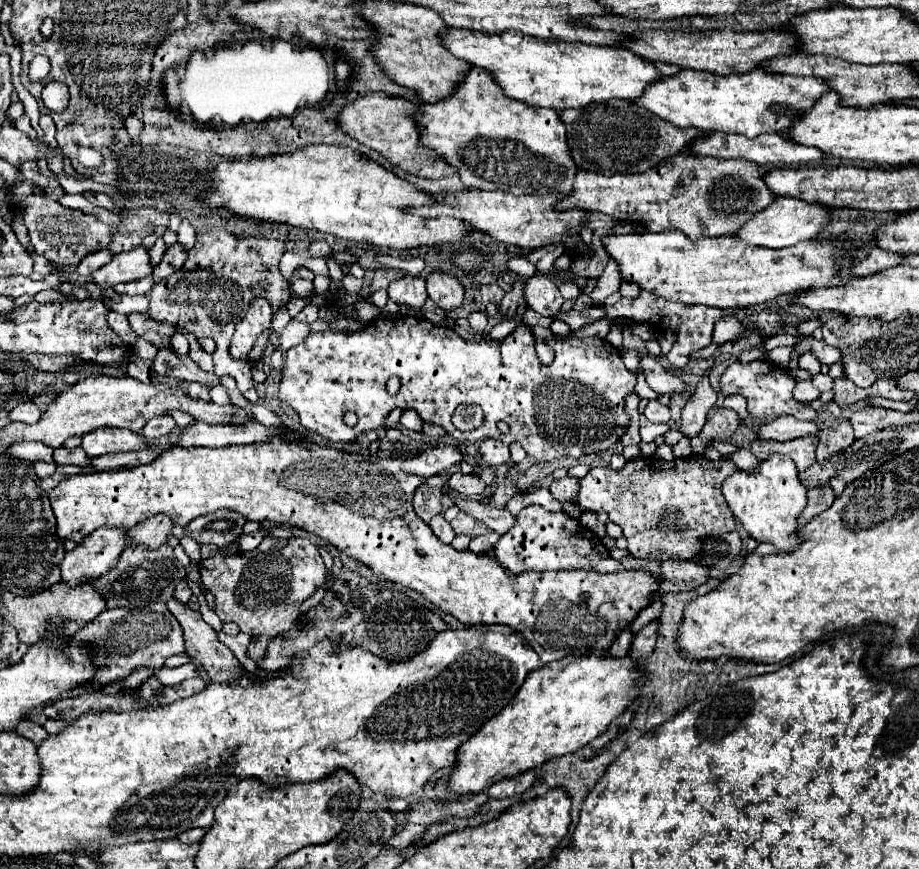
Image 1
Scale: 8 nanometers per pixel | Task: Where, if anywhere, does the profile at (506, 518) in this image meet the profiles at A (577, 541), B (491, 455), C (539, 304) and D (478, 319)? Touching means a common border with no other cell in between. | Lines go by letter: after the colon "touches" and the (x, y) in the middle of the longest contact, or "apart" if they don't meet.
A: touches (510, 528)
B: apart
C: apart
D: apart

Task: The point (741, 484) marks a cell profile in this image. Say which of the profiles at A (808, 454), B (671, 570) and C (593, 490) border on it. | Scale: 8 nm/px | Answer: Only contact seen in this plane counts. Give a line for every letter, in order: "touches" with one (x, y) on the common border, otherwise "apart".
A: touches (784, 455)
B: apart
C: touches (724, 496)

